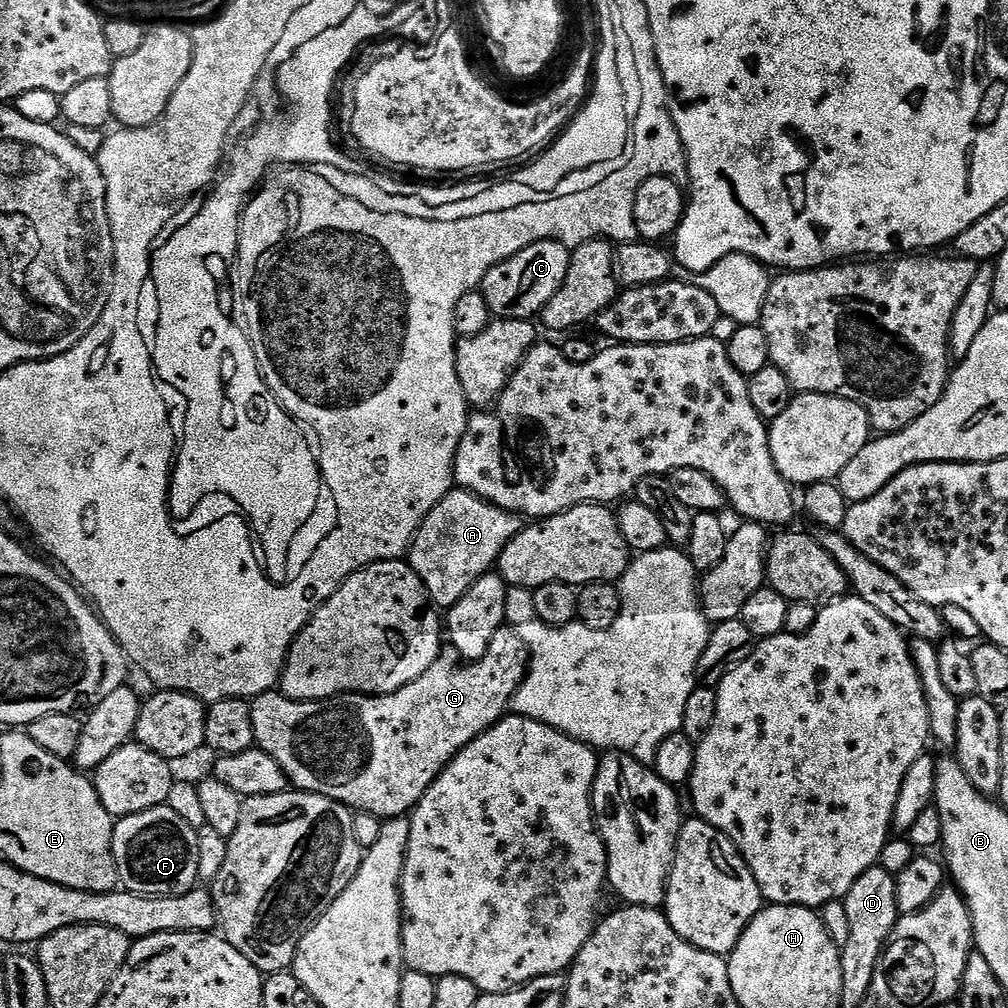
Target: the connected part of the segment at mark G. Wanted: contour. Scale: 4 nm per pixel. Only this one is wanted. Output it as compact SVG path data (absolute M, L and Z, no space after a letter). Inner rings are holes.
M505 626L498 630L498 634L494 634L494 642L490 642L490 650L482 659L475 662L462 662L460 655L456 651L441 651L440 657L434 662L434 666L430 666L430 670L426 670L426 674L422 674L422 678L410 682L410 686L402 686L402 690L398 690L394 694L366 696L362 692L346 692L343 696L332 696L328 700L292 700L279 690L263 692L262 695L255 697L251 701L256 744L266 754L270 754L270 758L274 758L274 762L278 762L282 766L288 783L293 789L322 794L326 798L336 800L338 803L344 804L347 808L356 812L369 812L381 818L408 816L412 809L420 803L420 799L424 797L428 787L439 778L445 766L468 743L472 740L477 740L487 728L492 728L498 721L504 719L509 711L512 695L518 691L521 682L528 675L529 659L528 647L526 642L522 642L519 631L511 626Z

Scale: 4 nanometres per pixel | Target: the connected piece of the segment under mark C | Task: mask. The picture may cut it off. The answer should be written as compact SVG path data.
M557 240L534 242L490 269L478 290L486 298L486 306L490 306L493 317L501 320L532 320L543 313L550 298L554 298L562 282L566 282L571 257L567 244L559 244Z

